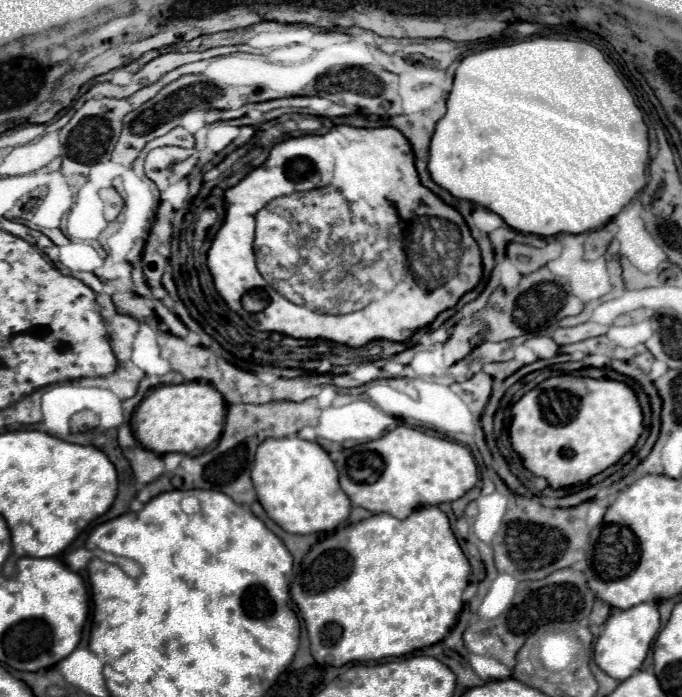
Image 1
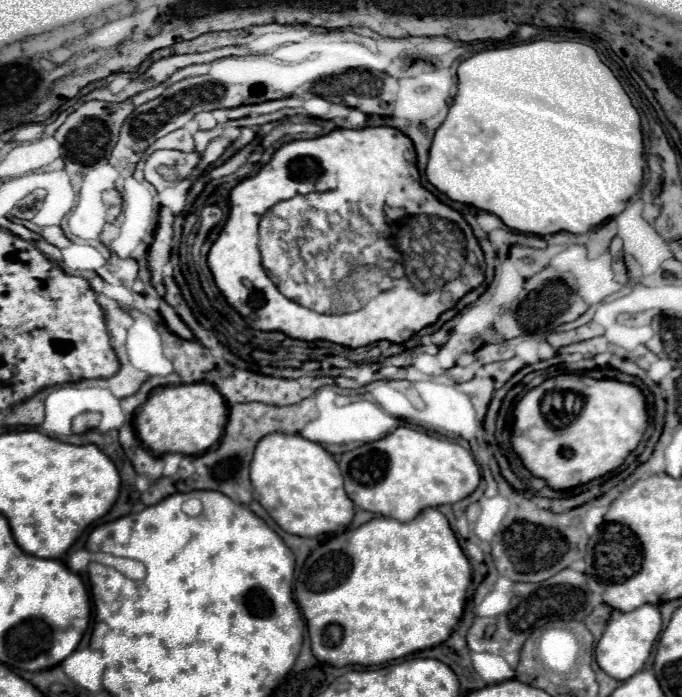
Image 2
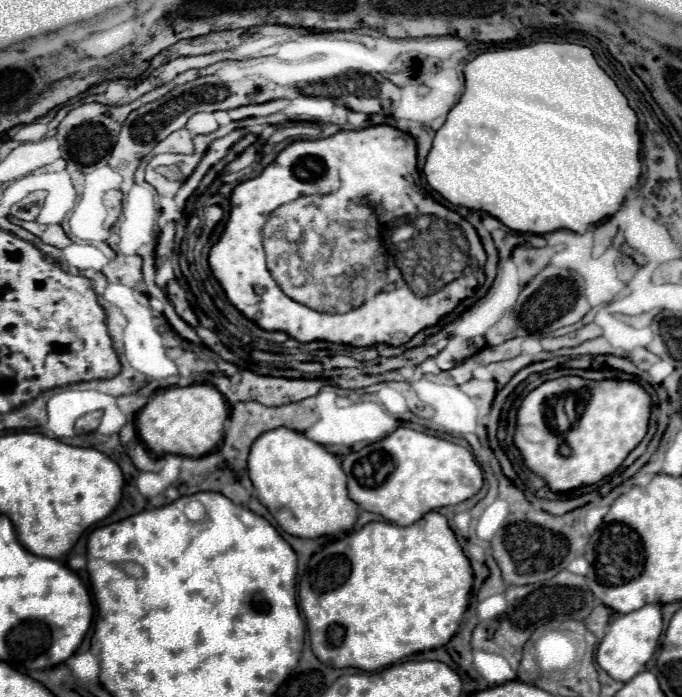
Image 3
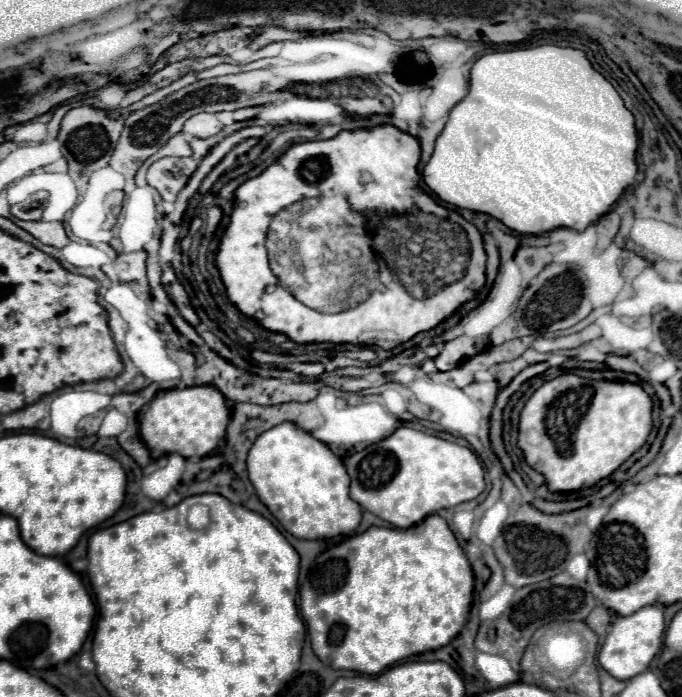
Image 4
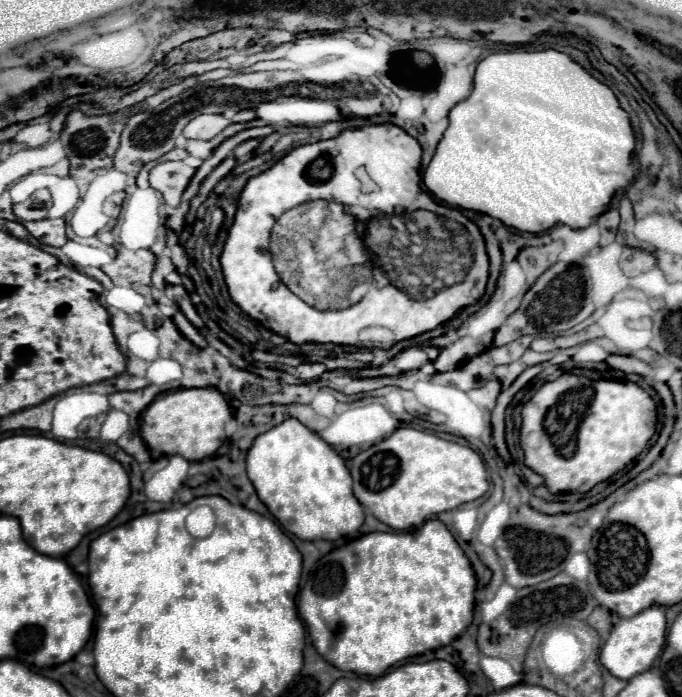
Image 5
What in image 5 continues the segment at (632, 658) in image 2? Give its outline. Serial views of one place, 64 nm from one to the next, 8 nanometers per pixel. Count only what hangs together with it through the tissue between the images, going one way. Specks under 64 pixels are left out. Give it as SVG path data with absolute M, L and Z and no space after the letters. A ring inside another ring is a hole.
M650 606L646 610L642 610L640 614L632 616L632 618L620 618L604 648L600 650L600 664L616 678L620 680L630 680L632 676L650 670L652 662L656 660L656 656L662 652L664 648L664 640L666 640L666 616L664 616L664 608L660 606Z

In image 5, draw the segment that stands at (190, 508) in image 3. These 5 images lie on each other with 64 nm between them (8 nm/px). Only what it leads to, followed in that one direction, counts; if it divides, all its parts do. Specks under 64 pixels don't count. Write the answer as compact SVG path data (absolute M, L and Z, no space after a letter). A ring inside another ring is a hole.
M206 506L196 508L188 516L188 520L186 520L186 528L194 536L206 536L206 534L210 534L212 528L214 528L214 514L212 514L212 510L206 508Z

